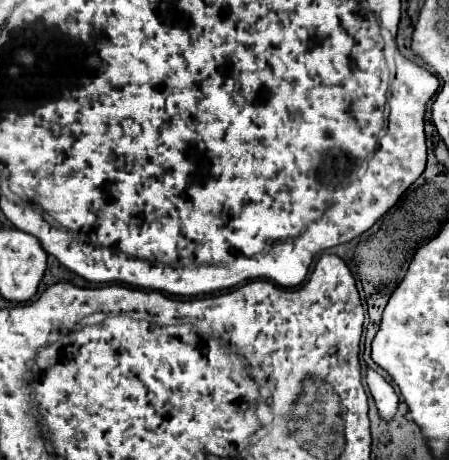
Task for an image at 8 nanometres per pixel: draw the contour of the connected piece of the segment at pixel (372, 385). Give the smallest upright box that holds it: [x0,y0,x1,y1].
[367,368,399,420]

